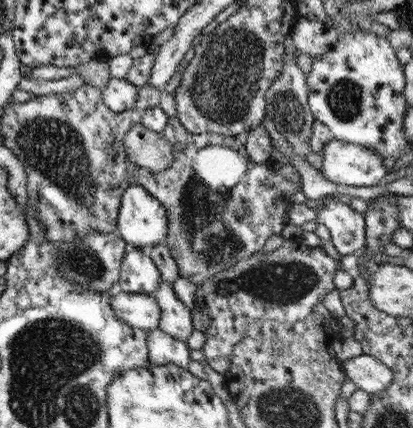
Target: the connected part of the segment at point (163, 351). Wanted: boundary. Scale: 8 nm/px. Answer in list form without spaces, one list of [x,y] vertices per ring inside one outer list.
[[[158,327],[151,329],[145,337],[145,347],[149,364],[163,366],[173,364],[177,367],[187,368],[189,360],[189,349],[185,343],[167,335]]]

